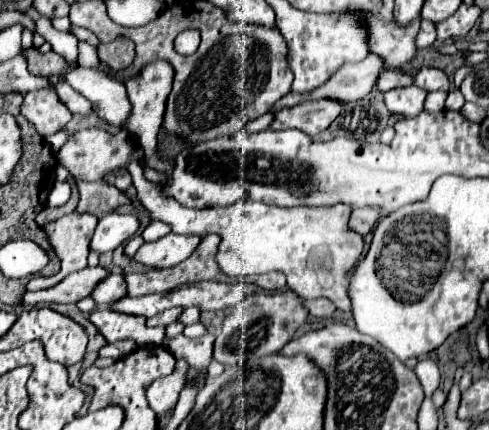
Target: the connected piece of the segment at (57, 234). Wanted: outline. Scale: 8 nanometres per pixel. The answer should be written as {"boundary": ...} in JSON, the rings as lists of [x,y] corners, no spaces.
{"boundary":[[[73,212],[44,226],[44,232],[48,234],[52,248],[56,250],[58,258],[62,260],[62,268],[58,274],[54,274],[50,278],[32,278],[28,282],[28,290],[52,288],[58,282],[62,282],[68,274],[86,268],[88,246],[90,246],[96,224],[98,224],[98,220],[94,220],[94,215]]]}

